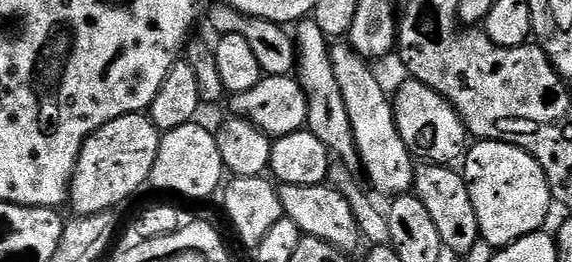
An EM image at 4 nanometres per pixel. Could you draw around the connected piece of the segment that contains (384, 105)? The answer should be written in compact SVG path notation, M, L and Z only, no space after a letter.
M334 44L329 55L335 79L343 94L343 103L346 104L347 117L351 121L363 173L366 173L374 189L387 195L386 197L408 194L412 190L416 164L412 153L399 135L388 92L385 93L378 77L368 66L370 64L358 56L348 44Z

